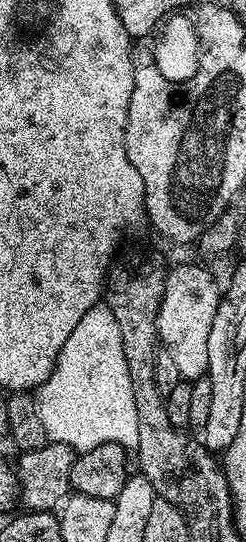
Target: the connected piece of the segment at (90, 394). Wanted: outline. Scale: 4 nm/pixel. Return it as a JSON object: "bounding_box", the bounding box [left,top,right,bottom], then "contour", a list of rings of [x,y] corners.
{"bounding_box":[35,305,139,453],"contour":[[[98,305],[87,309],[87,313],[83,313],[79,325],[75,325],[75,329],[71,329],[71,337],[67,337],[67,342],[63,344],[63,349],[53,366],[51,377],[47,377],[47,381],[36,388],[35,398],[39,409],[39,421],[43,421],[45,438],[48,442],[62,442],[63,445],[72,447],[77,453],[87,449],[95,449],[95,445],[103,445],[104,443],[118,443],[126,449],[137,448],[139,445],[139,417],[135,413],[135,393],[131,389],[131,373],[127,369],[127,357],[123,357],[123,341],[119,333],[119,325],[115,325],[115,317],[109,307]]]}

